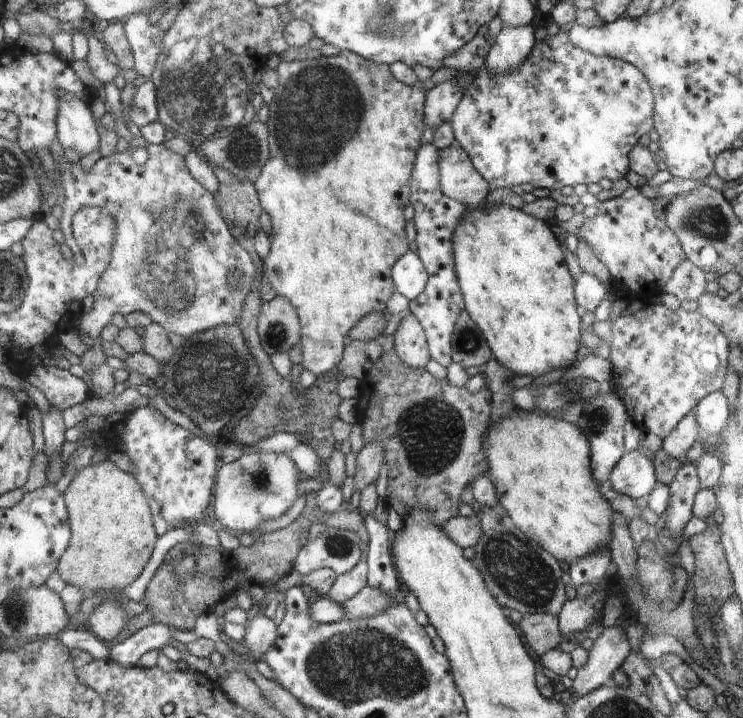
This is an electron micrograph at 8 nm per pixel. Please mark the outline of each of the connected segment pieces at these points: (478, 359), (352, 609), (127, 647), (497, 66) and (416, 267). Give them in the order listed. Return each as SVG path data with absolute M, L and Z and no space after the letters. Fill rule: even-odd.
M466 309L460 311L456 326L452 330L451 357L464 369L484 366L492 357L484 335Z
M366 585L358 594L350 600L342 602L344 608L344 619L374 618L382 614L392 602L392 594L382 594L382 590Z
M153 622L124 642L116 644L111 649L111 659L118 662L122 668L136 668L144 654L148 654L150 650L162 651L168 642L172 642L174 632L176 628L170 624Z
M532 23L504 26L486 55L486 70L494 74L508 74L516 70L534 48L534 33Z
M413 251L406 252L394 264L394 286L408 300L417 299L428 286L428 270L422 264L421 257Z

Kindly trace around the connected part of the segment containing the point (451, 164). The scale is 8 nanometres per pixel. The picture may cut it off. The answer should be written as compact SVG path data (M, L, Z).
M459 143L440 150L440 190L467 208L484 204L491 190Z

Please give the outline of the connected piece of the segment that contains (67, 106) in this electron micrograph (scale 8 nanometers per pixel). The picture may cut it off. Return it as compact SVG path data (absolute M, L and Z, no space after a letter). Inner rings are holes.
M62 92L57 138L68 150L76 150L84 157L100 151L100 124L94 118L90 105L76 94Z

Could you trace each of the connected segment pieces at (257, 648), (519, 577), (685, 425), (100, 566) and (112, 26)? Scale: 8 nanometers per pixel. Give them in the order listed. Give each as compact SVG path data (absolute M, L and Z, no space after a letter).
M257 613L252 620L248 621L248 628L244 634L244 644L250 650L255 662L260 661L262 654L274 644L277 635L277 626L274 621L262 613Z
M498 503L496 506L481 506L478 518L482 526L482 536L473 546L474 558L471 560L481 571L484 577L486 588L493 594L494 600L498 604L511 608L515 616L532 613L546 613L557 616L566 603L566 594L564 594L564 584L562 584L562 568L558 564L556 557L540 548L536 542L530 540L521 529L514 524L513 518L505 511L503 506Z
M692 412L685 416L677 427L666 438L663 438L664 453L672 458L685 461L686 452L692 448L692 444L699 439L698 424Z
M110 460L78 472L66 490L73 542L58 567L63 580L82 589L85 597L134 584L150 564L161 537L154 526L149 499L138 478Z
M125 21L104 24L100 34L110 53L117 56L122 70L136 70L136 58L127 35Z

